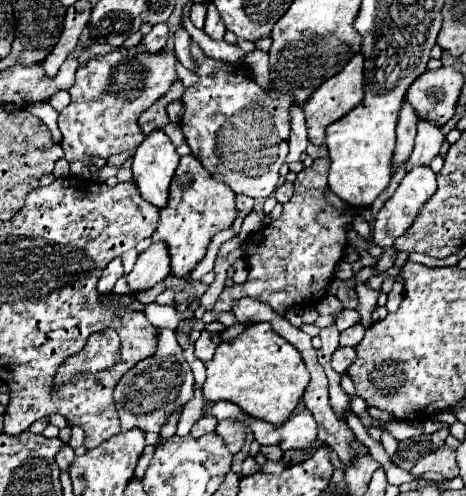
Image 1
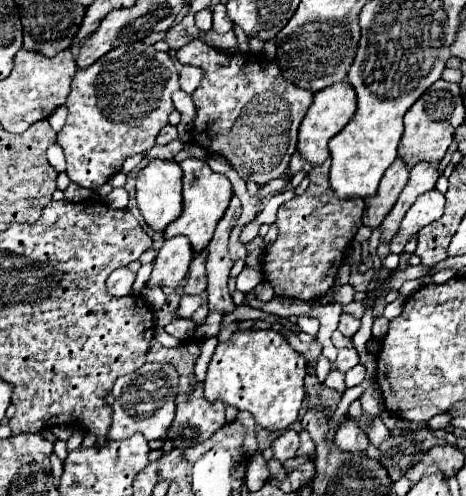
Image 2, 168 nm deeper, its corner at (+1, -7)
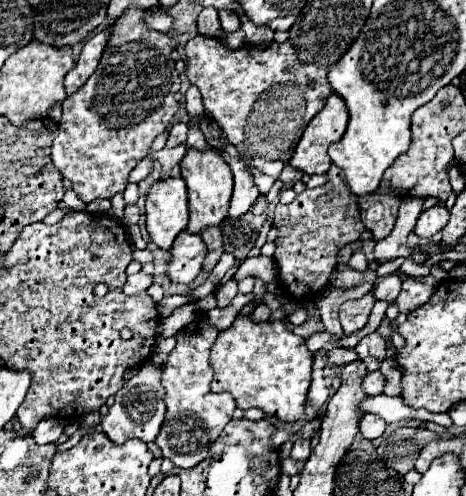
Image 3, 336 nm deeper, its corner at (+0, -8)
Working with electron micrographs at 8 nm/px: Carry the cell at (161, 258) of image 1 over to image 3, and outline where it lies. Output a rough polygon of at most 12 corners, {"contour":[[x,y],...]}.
{"contour":[[184,230],[168,264],[172,282],[190,284],[200,274],[208,248]]}

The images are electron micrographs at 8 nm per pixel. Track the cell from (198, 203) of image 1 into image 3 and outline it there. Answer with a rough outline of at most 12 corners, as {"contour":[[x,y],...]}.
{"contour":[[188,148],[180,162],[198,234],[228,212],[232,172],[220,152]]}

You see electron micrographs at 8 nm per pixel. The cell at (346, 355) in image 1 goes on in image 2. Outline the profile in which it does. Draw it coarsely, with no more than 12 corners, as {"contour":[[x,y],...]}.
{"contour":[[359,363],[345,373],[345,385],[359,385],[365,377],[365,367]]}

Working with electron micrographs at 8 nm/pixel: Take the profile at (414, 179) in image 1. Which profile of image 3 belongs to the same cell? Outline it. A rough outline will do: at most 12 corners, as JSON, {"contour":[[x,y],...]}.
{"contour":[[446,206],[420,214],[414,232],[432,238],[448,224]]}

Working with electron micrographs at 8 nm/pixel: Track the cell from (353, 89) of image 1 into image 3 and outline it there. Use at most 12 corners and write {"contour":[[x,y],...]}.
{"contour":[[332,94],[306,126],[290,164],[326,174],[328,146],[348,124],[344,100]]}

